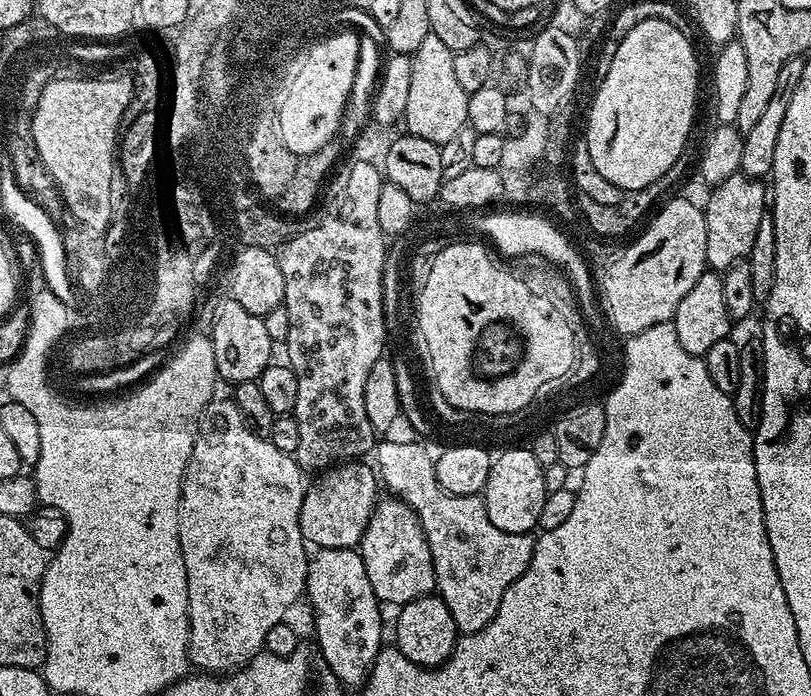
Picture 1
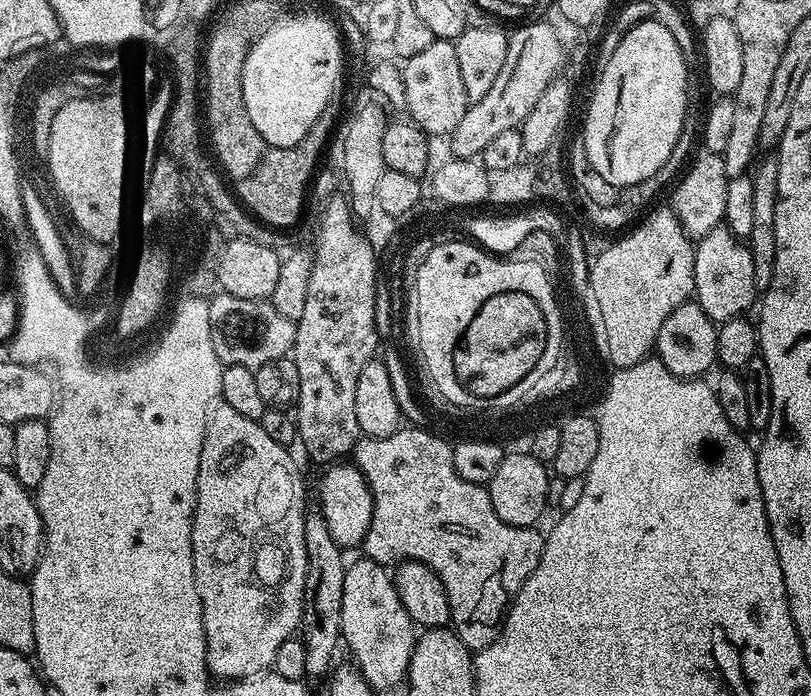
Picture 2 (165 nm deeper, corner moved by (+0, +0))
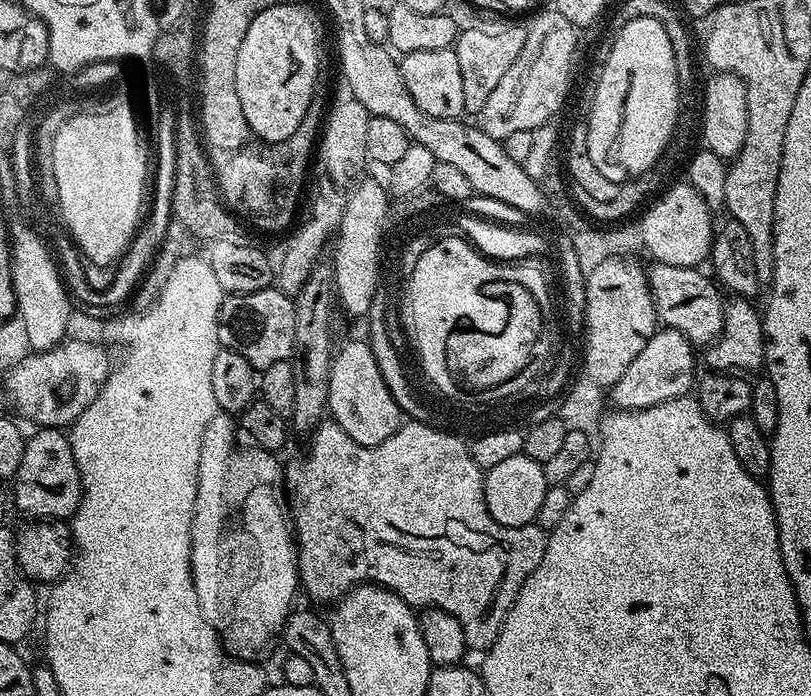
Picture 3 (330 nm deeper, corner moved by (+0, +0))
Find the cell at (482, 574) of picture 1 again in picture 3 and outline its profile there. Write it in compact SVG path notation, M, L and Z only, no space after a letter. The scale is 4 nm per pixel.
M325 418L318 427L312 429L310 439L312 441L308 444L308 456L286 464L286 496L290 501L290 516L294 521L294 535L298 541L300 583L303 591L308 591L309 598L336 602L357 584L378 584L381 588L388 588L398 594L398 598L402 598L414 610L439 610L462 622L464 642L469 649L487 650L495 644L501 628L504 627L506 614L511 612L513 602L520 595L522 582L526 582L530 574L536 572L537 566L544 562L544 551L549 541L545 529L539 528L535 522L521 528L511 528L494 522L486 506L485 469L480 468L478 462L474 462L471 447L461 437L432 428L428 424L404 422L396 433L386 438L386 442L378 446L362 446L354 442L354 438L350 438L350 434L346 434L346 430L342 430L342 426L338 426L335 420Z

